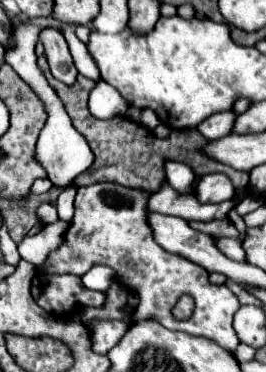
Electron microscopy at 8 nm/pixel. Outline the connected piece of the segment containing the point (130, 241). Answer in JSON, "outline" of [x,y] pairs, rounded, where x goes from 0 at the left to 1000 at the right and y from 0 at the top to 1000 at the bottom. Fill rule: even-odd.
{"outline":[[[350,492],[327,503],[297,503],[282,524],[282,578],[244,621],[244,642],[214,664],[214,675],[192,675],[177,685],[169,712],[147,712],[139,728],[192,739],[267,734],[312,745],[357,712],[425,723],[432,755],[477,782],[515,788],[523,815],[508,825],[508,868],[568,858],[643,890],[771,906],[853,938],[861,949],[883,949],[898,917],[868,874],[876,847],[906,825],[891,798],[846,766],[793,766],[778,750],[786,734],[771,723],[673,685],[628,680],[575,648],[568,616],[553,605],[545,519],[440,492]],[[688,788],[726,793],[741,825],[718,858],[658,863],[643,847],[643,825]]]}

